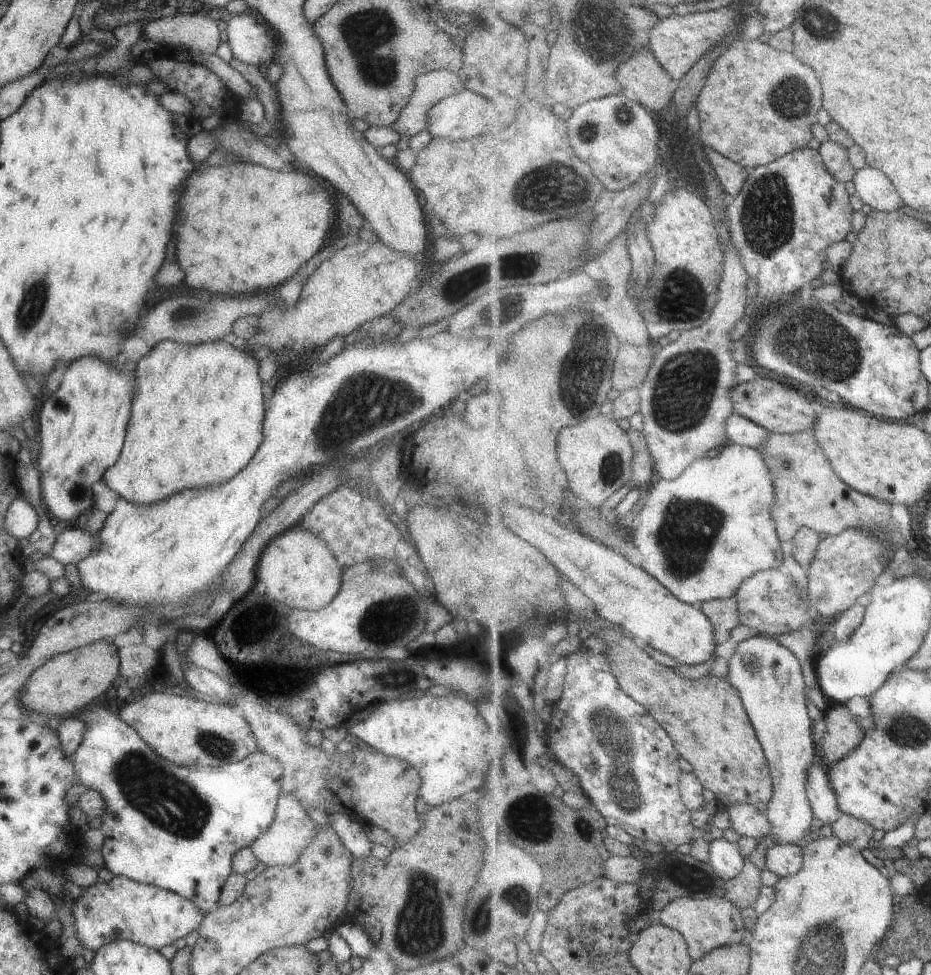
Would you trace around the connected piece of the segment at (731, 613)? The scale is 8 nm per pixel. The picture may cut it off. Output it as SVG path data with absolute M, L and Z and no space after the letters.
M737 597L705 601L698 605L700 611L712 621L716 644L723 644L731 638L731 632L741 624Z

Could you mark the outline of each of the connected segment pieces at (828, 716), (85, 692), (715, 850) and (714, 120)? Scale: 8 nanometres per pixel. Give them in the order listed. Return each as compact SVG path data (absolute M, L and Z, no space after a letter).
M832 705L829 709L825 710L824 719L827 727L824 738L821 741L821 746L828 760L838 763L860 747L866 731L863 731L863 728L855 722L857 717L851 714L851 710L846 705Z
M109 638L53 655L37 667L25 681L21 690L21 709L27 716L30 710L51 718L52 716L70 717L76 715L92 698L99 696L119 678L118 649Z
M724 837L710 842L710 862L708 865L713 870L713 874L725 882L738 877L743 872L746 859L741 854L736 842L729 842Z
M737 39L715 60L713 67L709 73L707 73L707 84L705 84L705 88L703 88L703 94L701 94L701 98L699 98L695 104L697 110L699 110L697 114L701 116L701 140L706 142L707 145L712 146L715 150L718 150L721 154L724 154L727 158L744 166L746 169L768 165L786 154L806 149L807 146L809 146L809 142L815 138L813 126L817 124L819 110L823 108L824 98L823 88L821 88L821 86L822 82L819 80L818 74L813 72L813 68L805 64L795 53L773 48L769 42L763 43L758 40L741 41L741 39Z

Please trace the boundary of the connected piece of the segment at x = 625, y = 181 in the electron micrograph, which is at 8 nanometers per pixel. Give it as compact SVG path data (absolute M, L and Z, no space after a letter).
M625 96L605 97L579 106L569 120L569 128L575 152L581 156L581 160L589 162L593 174L607 190L621 192L639 182L655 166L661 138L659 126L649 110L627 100Z

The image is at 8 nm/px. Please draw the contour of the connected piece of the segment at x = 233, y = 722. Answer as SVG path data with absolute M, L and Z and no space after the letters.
M154 691L139 701L128 699L117 716L131 724L155 754L177 766L215 767L222 763L236 763L257 750L248 722L229 701L214 702L195 695L168 695Z

